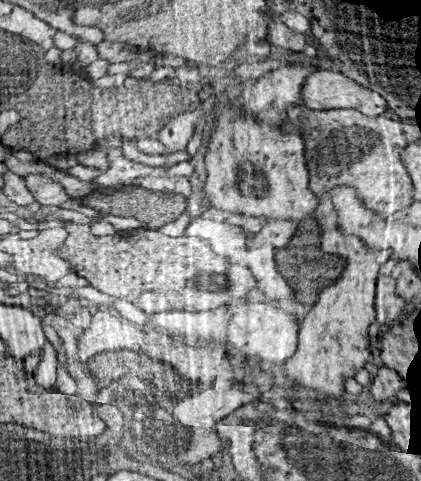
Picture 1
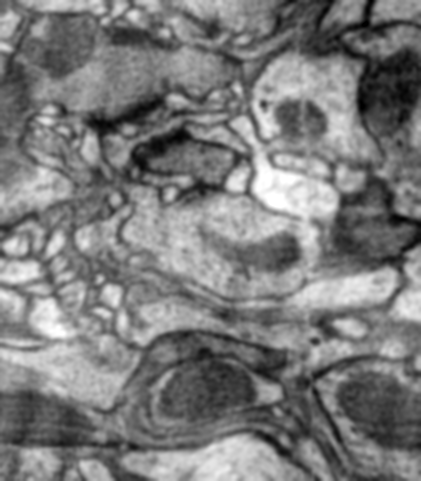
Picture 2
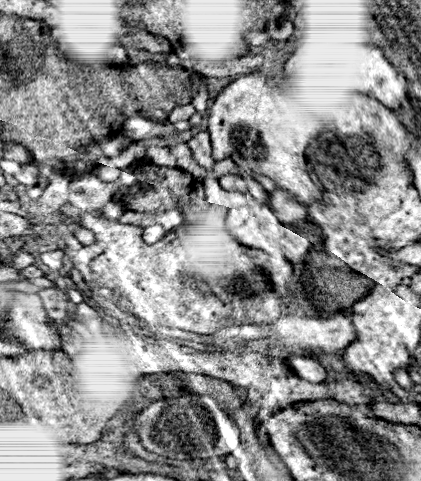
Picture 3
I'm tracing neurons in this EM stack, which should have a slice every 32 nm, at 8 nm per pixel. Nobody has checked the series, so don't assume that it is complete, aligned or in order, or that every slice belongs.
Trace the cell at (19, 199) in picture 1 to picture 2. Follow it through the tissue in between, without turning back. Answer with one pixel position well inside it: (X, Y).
(92, 149)

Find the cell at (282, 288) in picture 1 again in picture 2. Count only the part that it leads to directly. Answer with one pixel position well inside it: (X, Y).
(296, 193)

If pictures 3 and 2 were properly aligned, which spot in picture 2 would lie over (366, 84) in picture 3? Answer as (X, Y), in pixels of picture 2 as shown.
(409, 16)

